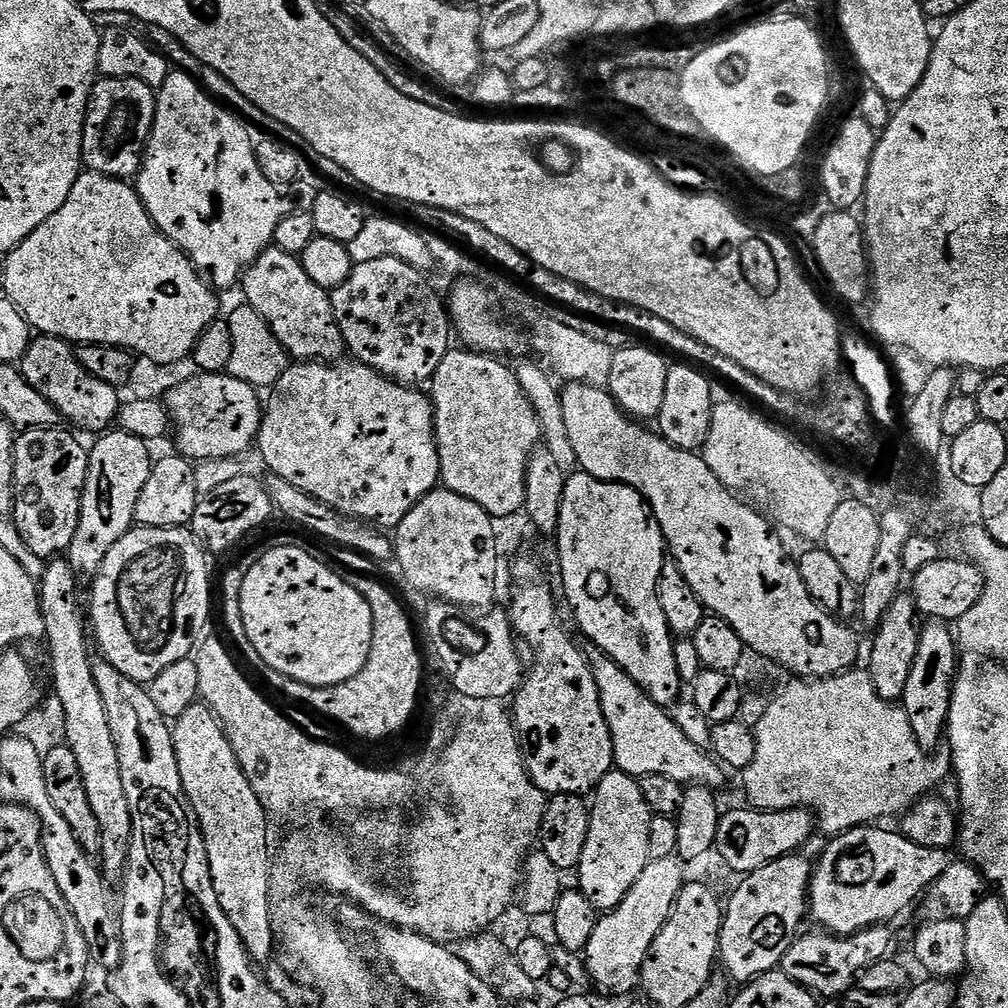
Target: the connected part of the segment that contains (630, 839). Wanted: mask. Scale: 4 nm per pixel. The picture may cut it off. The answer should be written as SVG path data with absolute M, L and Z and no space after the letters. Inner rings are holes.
M619 770L605 774L596 788L594 799L590 804L590 834L586 838L586 850L582 850L578 869L578 891L588 899L590 906L596 908L597 913L603 914L619 906L622 898L630 894L634 882L638 882L642 870L646 870L653 814L646 806L646 798L642 798L639 779Z

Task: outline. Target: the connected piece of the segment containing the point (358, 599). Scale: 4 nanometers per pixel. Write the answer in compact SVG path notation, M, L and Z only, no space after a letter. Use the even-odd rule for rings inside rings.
M272 548L261 560L251 561L248 564L248 573L240 587L240 609L242 610L242 622L246 626L246 638L254 642L254 650L259 659L264 659L276 672L289 676L296 684L308 684L312 688L325 688L346 682L366 666L368 655L372 649L372 619L370 618L370 606L366 598L362 598L360 591L353 586L351 579L339 576L332 568L327 568L316 556L311 556L304 548Z

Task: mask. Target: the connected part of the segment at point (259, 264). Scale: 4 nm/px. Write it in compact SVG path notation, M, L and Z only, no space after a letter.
M278 247L267 248L265 252L249 268L242 277L243 298L246 304L261 315L273 331L275 338L296 362L340 362L345 359L346 349L342 330L334 318L334 306L329 289L318 286L318 282L310 279L310 274L300 264L299 259L291 256L286 250Z

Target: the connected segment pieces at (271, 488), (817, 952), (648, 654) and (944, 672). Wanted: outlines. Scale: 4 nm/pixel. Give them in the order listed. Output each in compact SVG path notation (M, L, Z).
M269 475L266 480L266 487L272 507L277 513L280 512L292 524L297 524L300 528L305 528L308 532L313 532L316 536L321 536L324 540L333 540L336 544L341 544L344 548L353 548L356 552L365 552L368 556L373 556L376 560L391 561L394 556L394 540L391 535L385 534L381 529L365 524L363 520L355 520L353 516L343 516L335 508L326 506L318 498L290 486L286 478L278 478Z
M871 927L852 935L829 934L824 930L815 930L816 932L810 933L809 936L797 935L790 950L786 950L780 968L790 978L794 978L794 982L798 982L817 997L843 997L857 983L860 973L880 960L889 959L891 952L888 951L892 948L890 928Z
M577 470L565 479L564 493L562 494L562 514L558 518L558 526L554 537L556 552L560 555L560 580L564 583L564 596L568 599L568 604L572 607L572 612L576 615L576 624L592 639L591 643L600 651L605 652L610 659L618 662L634 682L640 684L640 688L652 699L659 708L668 710L681 699L680 688L682 681L678 674L678 666L674 663L674 637L672 631L668 629L666 614L662 614L662 606L658 606L658 578L662 574L662 566L666 559L666 545L664 535L656 521L651 506L644 501L641 492L635 492L630 486L625 484L615 484L613 480L600 480L595 474Z
M928 622L921 627L918 658L914 658L914 666L910 669L910 679L906 681L906 694L902 701L906 718L910 718L910 730L914 730L914 738L925 750L939 749L948 727L952 687L958 671L958 640L953 629L951 632L948 628L951 627L944 622Z

